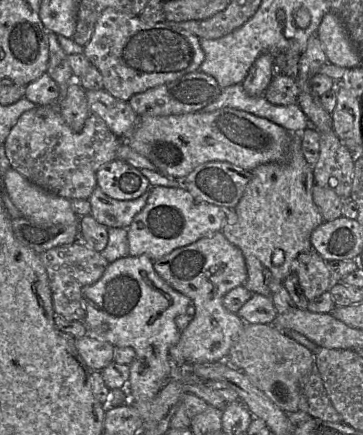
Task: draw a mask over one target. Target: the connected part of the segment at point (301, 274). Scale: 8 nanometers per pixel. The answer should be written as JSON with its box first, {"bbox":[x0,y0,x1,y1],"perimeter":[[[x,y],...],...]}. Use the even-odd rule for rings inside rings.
{"bbox":[291,250,336,302],"perimeter":[[[315,250],[300,253],[292,263],[291,273],[298,277],[299,285],[310,302],[330,290],[336,283],[325,261]]]}

